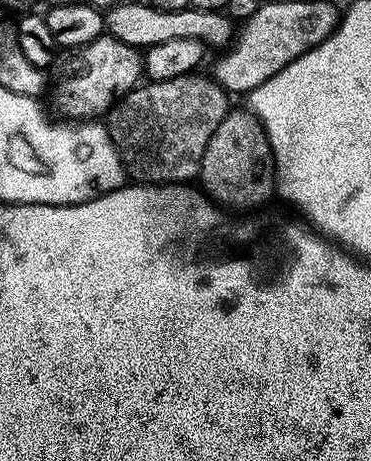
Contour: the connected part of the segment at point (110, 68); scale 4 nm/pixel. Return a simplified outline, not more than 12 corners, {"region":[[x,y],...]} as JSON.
{"region":[[110,36],[56,84],[63,120],[106,115],[145,74],[140,51]]}

